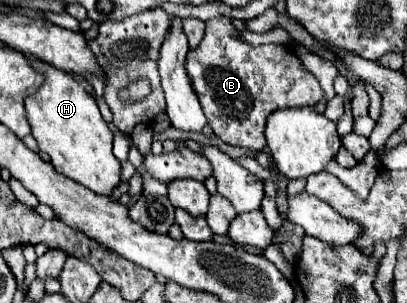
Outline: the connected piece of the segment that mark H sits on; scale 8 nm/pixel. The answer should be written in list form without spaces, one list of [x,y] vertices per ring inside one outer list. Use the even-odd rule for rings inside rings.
[[[36,56],[26,58],[30,66],[44,76],[44,84],[24,100],[32,136],[40,150],[50,156],[52,166],[60,174],[80,182],[96,194],[108,196],[120,182],[120,164],[112,154],[112,132],[102,118],[94,96],[68,72],[58,70]]]

